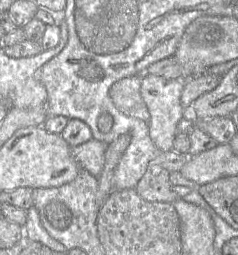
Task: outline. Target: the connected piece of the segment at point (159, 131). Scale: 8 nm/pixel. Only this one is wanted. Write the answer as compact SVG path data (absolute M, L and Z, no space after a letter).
M143 75L141 96L150 113L149 134L161 152L173 150L177 125L189 111L181 104L184 81Z

